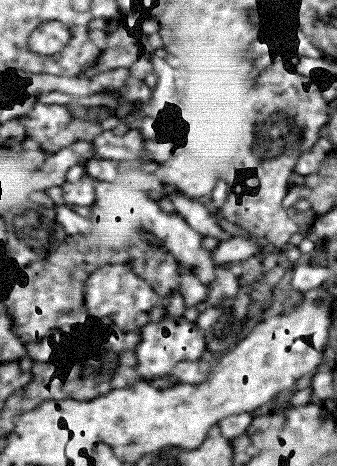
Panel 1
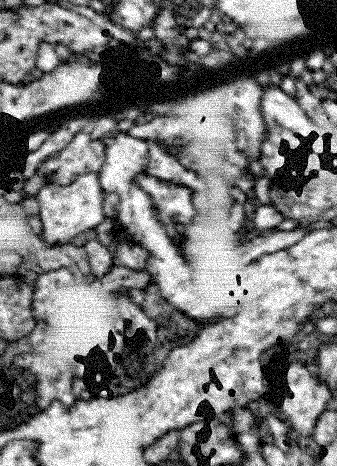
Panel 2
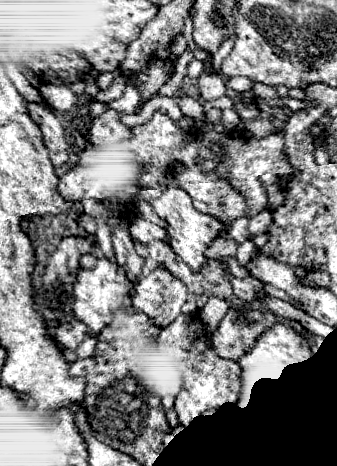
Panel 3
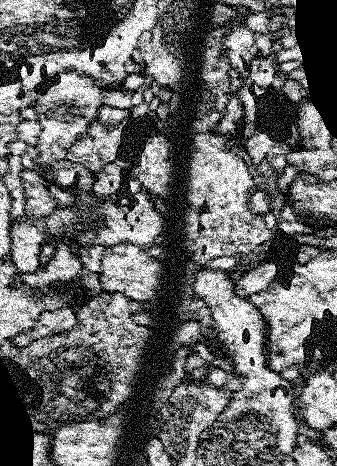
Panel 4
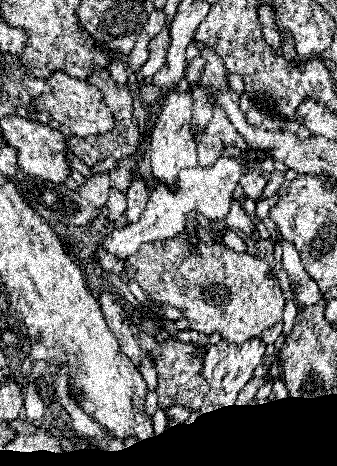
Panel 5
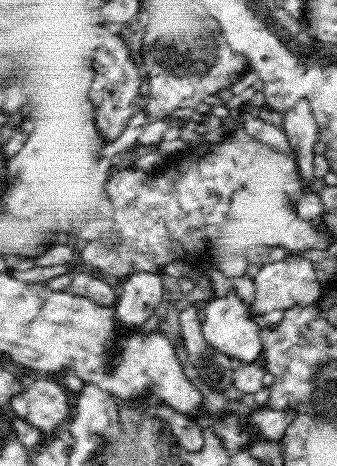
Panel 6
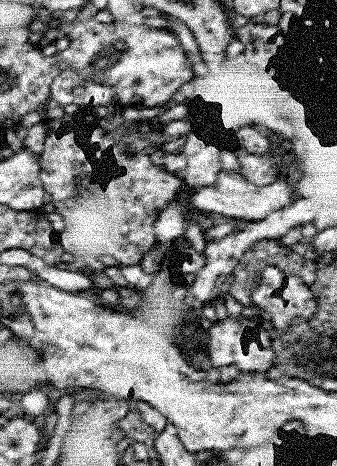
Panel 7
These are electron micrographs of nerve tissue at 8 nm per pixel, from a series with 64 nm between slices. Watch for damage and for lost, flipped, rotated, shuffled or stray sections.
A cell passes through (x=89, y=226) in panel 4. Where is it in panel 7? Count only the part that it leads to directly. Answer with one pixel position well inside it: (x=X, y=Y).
(x=236, y=199)

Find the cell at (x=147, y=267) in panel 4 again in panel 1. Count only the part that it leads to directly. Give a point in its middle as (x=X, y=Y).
(x=114, y=292)

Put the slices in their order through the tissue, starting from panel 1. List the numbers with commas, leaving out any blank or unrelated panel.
1, 7, 5, 2, 3, 6, 4

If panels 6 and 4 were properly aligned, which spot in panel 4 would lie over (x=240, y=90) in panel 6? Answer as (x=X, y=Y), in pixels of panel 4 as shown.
(x=147, y=72)

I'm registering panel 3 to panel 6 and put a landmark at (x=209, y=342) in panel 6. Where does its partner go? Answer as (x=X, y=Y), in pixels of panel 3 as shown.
(x=76, y=281)

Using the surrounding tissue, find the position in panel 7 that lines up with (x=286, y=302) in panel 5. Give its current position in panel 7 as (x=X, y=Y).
(x=58, y=106)

